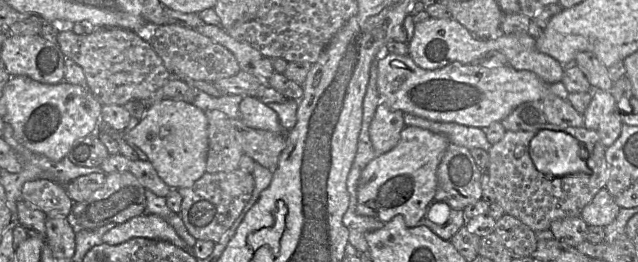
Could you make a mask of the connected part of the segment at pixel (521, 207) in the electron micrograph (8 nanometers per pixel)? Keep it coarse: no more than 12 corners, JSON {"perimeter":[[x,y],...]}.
{"perimeter":[[594,130],[571,135],[591,173],[551,176],[529,154],[533,131],[506,131],[486,172],[504,212],[534,232],[579,217],[608,180]]}

